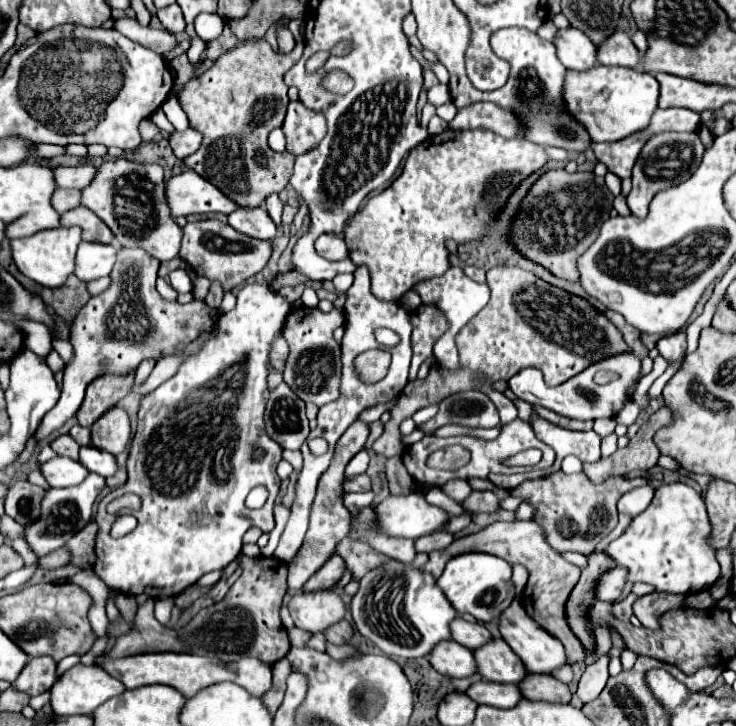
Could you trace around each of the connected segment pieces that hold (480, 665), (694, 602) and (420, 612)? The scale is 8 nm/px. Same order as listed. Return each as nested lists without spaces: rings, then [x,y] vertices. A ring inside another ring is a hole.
[[[491,639],[491,643],[487,643],[485,647],[479,647],[475,651],[475,659],[477,671],[487,681],[519,685],[527,675],[523,661],[513,653],[513,649],[507,647],[503,639]]]
[[[707,591],[687,595],[687,599],[685,599],[685,607],[693,607],[693,609],[707,609],[713,603],[715,603],[715,599],[711,599],[711,595]]]
[[[391,559],[389,563],[369,571],[361,581],[357,595],[351,601],[351,615],[361,635],[379,645],[419,645],[417,655],[425,657],[441,641],[451,639],[449,625],[457,611],[447,597],[435,587],[429,573],[419,573],[405,563]],[[403,589],[403,597],[401,597]]]

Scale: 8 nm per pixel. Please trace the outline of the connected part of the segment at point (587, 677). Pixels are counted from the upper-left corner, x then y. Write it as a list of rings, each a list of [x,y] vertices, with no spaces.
[[[601,655],[595,663],[587,665],[585,673],[581,675],[579,687],[577,687],[579,699],[583,703],[597,699],[607,683],[607,677],[609,677],[609,655]]]

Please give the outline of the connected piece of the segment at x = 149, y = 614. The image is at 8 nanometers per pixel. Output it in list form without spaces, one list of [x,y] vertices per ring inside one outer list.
[[[239,555],[239,567],[243,569],[241,577],[231,585],[223,601],[213,603],[211,607],[201,609],[185,627],[179,631],[167,629],[153,617],[155,601],[147,595],[137,595],[139,611],[135,615],[135,629],[127,635],[121,635],[113,649],[107,653],[109,659],[139,655],[139,653],[157,653],[157,651],[175,651],[175,653],[195,653],[221,659],[223,663],[239,661],[241,657],[257,657],[267,665],[273,665],[277,659],[283,659],[289,651],[287,631],[281,623],[279,609],[283,595],[287,591],[287,565],[275,557],[247,557]]]

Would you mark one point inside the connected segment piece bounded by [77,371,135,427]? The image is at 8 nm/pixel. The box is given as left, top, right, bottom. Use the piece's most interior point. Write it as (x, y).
(105, 391)

